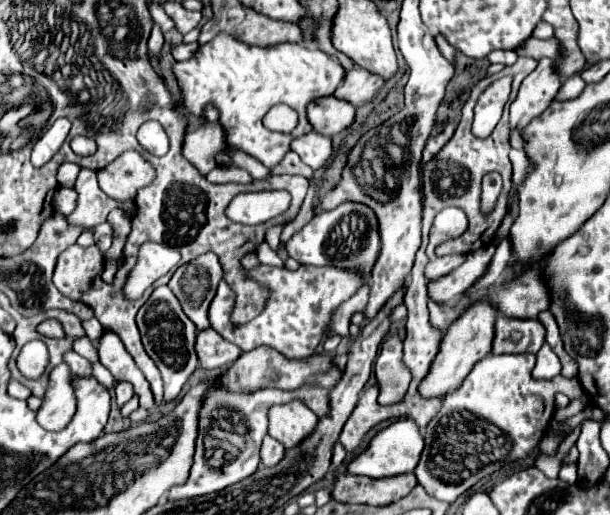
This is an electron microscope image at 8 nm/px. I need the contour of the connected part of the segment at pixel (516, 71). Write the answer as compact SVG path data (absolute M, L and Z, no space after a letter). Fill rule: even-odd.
M520 56L514 66L508 66L508 68L502 70L502 74L514 76L514 82L512 82L512 98L518 94L520 82L522 82L534 68L536 68L536 60L534 60L534 58L524 58L524 56Z

